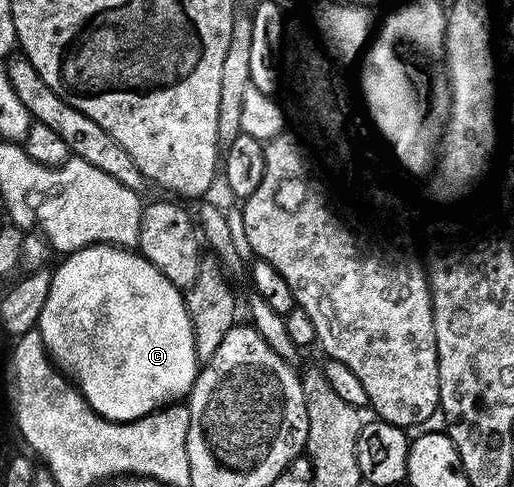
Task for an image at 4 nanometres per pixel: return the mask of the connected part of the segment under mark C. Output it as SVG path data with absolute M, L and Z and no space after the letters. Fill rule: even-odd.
M94 244L92 248L81 248L77 252L70 252L64 257L65 260L58 268L52 269L53 281L51 290L47 294L47 302L43 302L43 310L37 319L36 331L40 332L45 349L49 352L49 359L57 365L58 372L64 374L77 385L78 390L85 395L85 401L93 407L98 414L107 420L114 420L125 424L129 420L138 420L147 414L164 408L170 404L184 401L193 384L197 380L199 361L195 354L195 338L191 318L185 309L185 297L182 289L176 288L147 258L133 250L126 250L107 244Z

